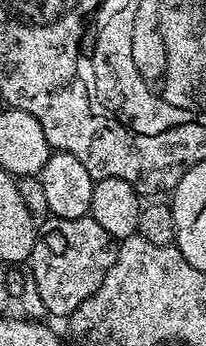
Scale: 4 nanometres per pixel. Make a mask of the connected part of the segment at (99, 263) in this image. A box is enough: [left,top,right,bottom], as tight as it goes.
[30,214,117,317]

